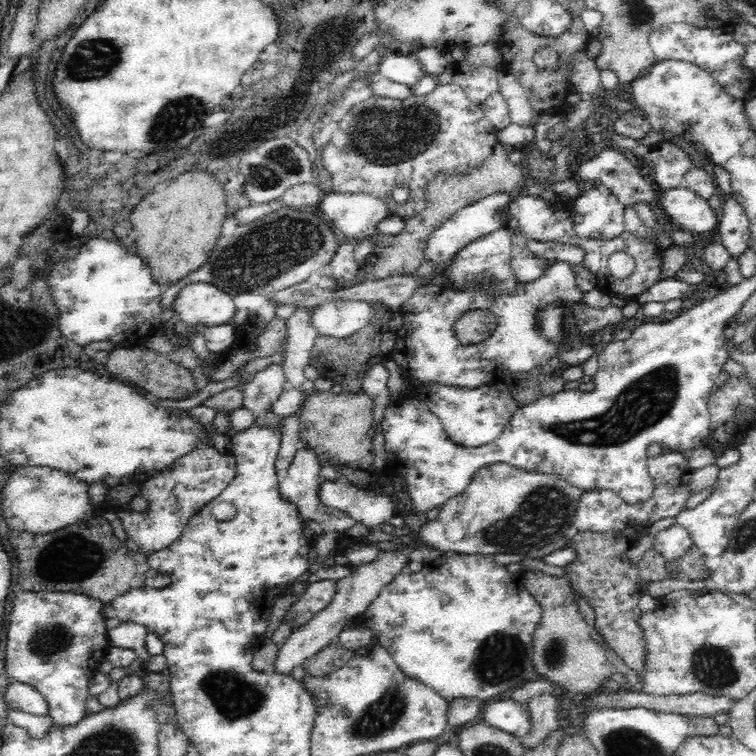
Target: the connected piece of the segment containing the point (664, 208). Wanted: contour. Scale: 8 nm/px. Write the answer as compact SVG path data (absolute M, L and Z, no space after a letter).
M670 188L660 193L658 204L666 221L691 233L715 232L718 228L720 210L710 206L708 199L685 188Z

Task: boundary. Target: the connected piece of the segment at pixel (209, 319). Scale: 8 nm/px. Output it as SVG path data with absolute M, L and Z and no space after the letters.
M188 282L182 287L175 299L174 309L187 327L194 324L228 325L237 310L230 293L215 284L201 282Z

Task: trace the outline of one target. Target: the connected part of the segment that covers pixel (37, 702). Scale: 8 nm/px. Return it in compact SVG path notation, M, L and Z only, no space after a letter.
M13 681L7 686L4 698L8 708L33 714L36 716L48 716L50 707L46 697L29 684Z

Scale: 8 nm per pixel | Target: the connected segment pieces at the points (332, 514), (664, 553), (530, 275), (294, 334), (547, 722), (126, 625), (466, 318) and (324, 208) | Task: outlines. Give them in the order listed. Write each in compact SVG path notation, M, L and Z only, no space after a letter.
M300 446L299 452L296 454L294 460L292 460L290 468L288 468L288 476L280 479L280 492L283 493L284 499L290 499L294 504L298 504L301 511L301 521L304 521L304 523L315 521L320 523L324 530L336 529L337 531L345 532L357 523L348 513L329 508L320 499L320 484L323 483L320 477L320 467L321 464L316 459L316 455L310 449Z
M677 523L656 534L652 550L664 558L666 578L684 578L675 564L686 556L693 545L694 541L688 530Z
M513 224L511 235L512 260L510 261L511 271L514 273L517 282L529 283L538 280L544 271L551 266L548 259L538 258L526 250L528 238L524 236L519 228Z
M297 307L287 321L287 341L284 350L284 371L288 386L312 394L314 382L307 380L304 368L309 364L310 351L318 336L312 325L312 308Z
M551 692L536 694L527 702L530 711L532 728L530 734L522 741L526 748L534 748L541 740L544 740L551 730L558 726L558 699Z
M122 621L115 628L108 630L108 637L110 637L111 646L132 648L136 652L138 659L142 659L146 663L151 656L148 647L146 647L146 636L148 633L148 627L140 623Z
M472 310L454 322L456 337L465 345L475 345L490 340L498 326L498 317L492 311Z
M326 191L316 211L347 236L348 240L356 238L363 241L379 234L378 226L386 220L390 208L386 208L386 205L374 196Z

